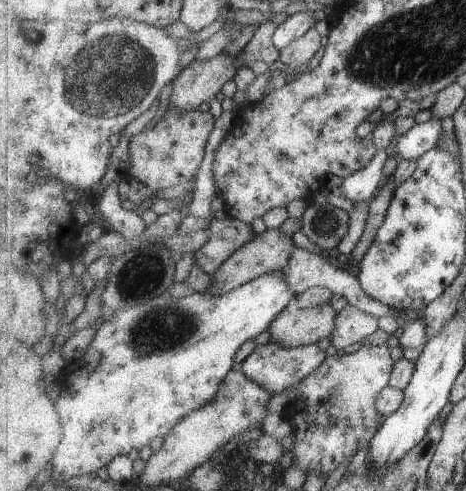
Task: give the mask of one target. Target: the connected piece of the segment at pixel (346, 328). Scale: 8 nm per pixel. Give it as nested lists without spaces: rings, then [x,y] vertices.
[[[348,303],[337,314],[336,327],[329,340],[336,351],[342,353],[342,349],[354,343],[362,343],[376,331],[378,331],[378,318]]]

